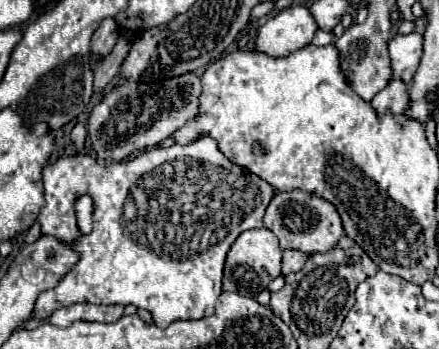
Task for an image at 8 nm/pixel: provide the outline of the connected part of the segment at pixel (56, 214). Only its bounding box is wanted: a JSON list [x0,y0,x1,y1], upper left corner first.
[33,137,275,329]

